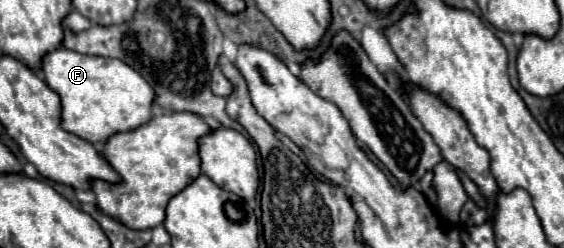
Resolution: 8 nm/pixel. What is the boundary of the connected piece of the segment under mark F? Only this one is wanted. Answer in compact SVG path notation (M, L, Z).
M57 49L43 57L47 85L59 93L63 105L63 129L101 147L111 135L133 131L151 119L153 87L121 59L89 57L69 49Z

